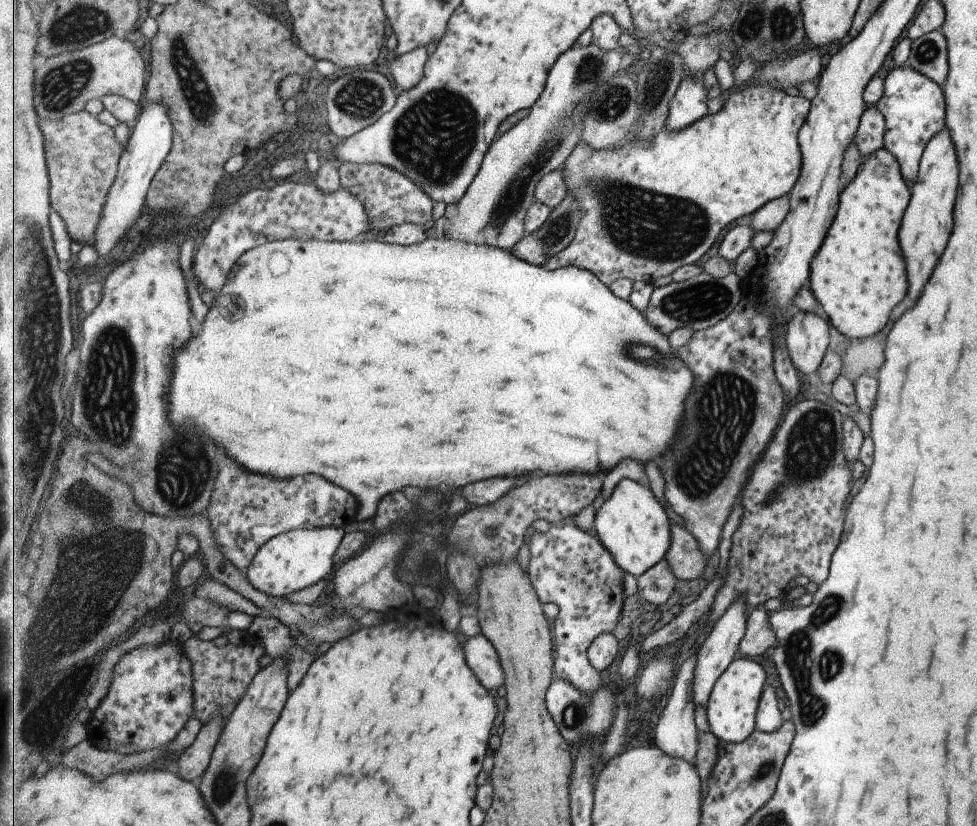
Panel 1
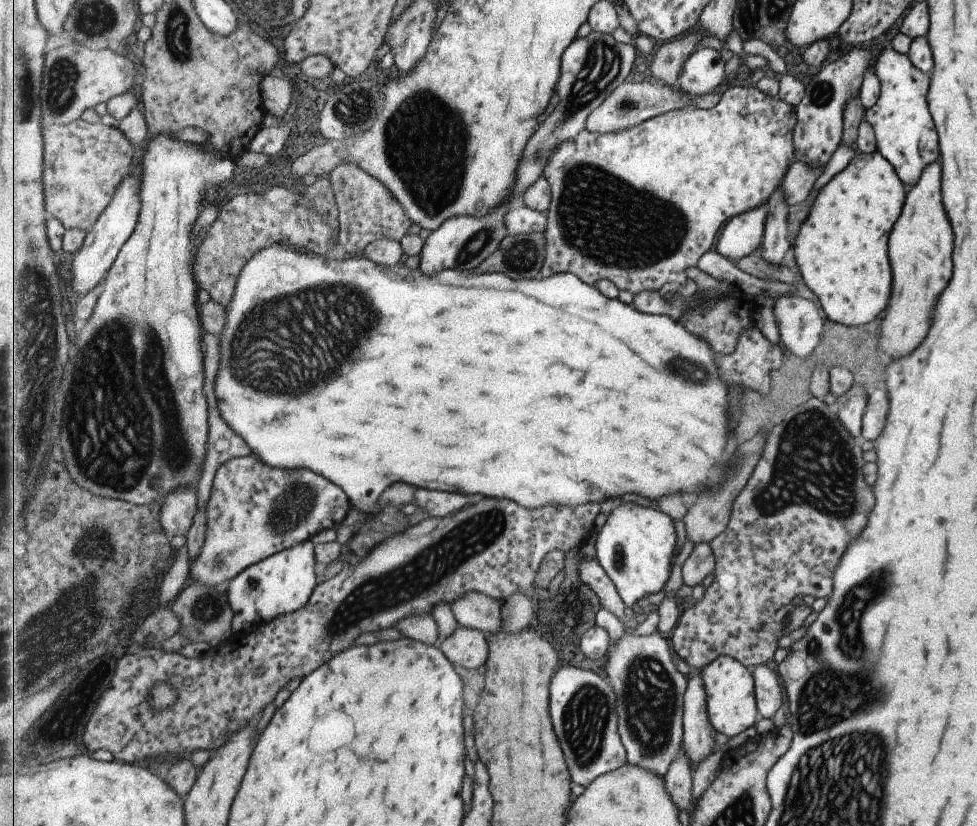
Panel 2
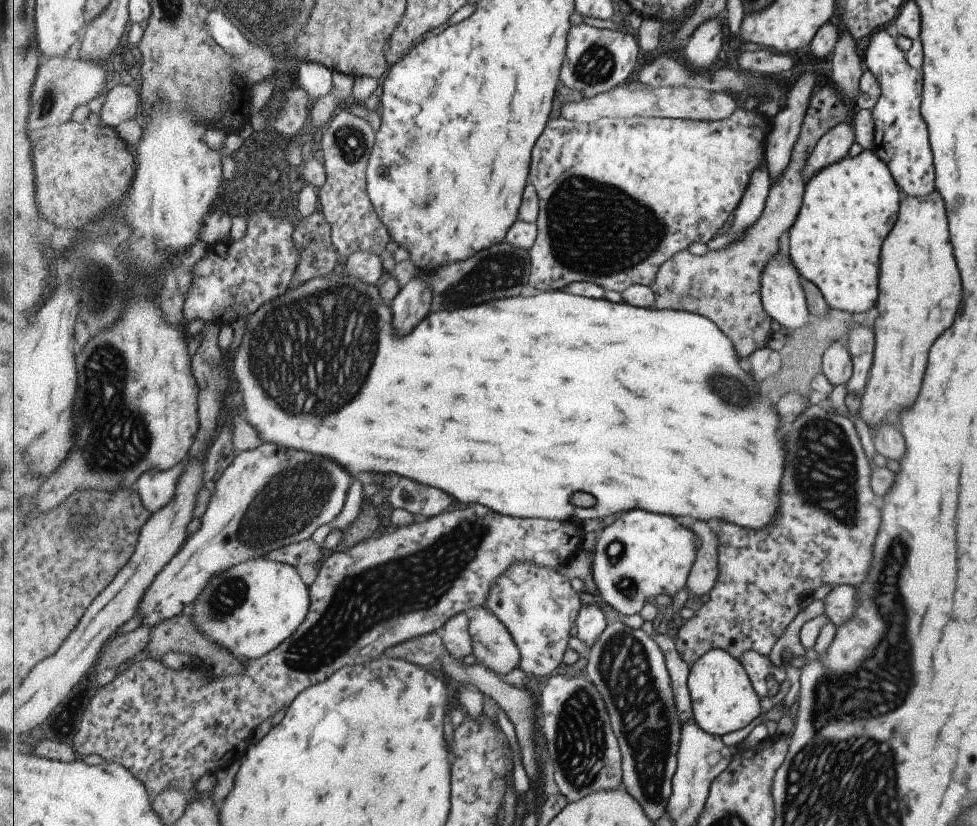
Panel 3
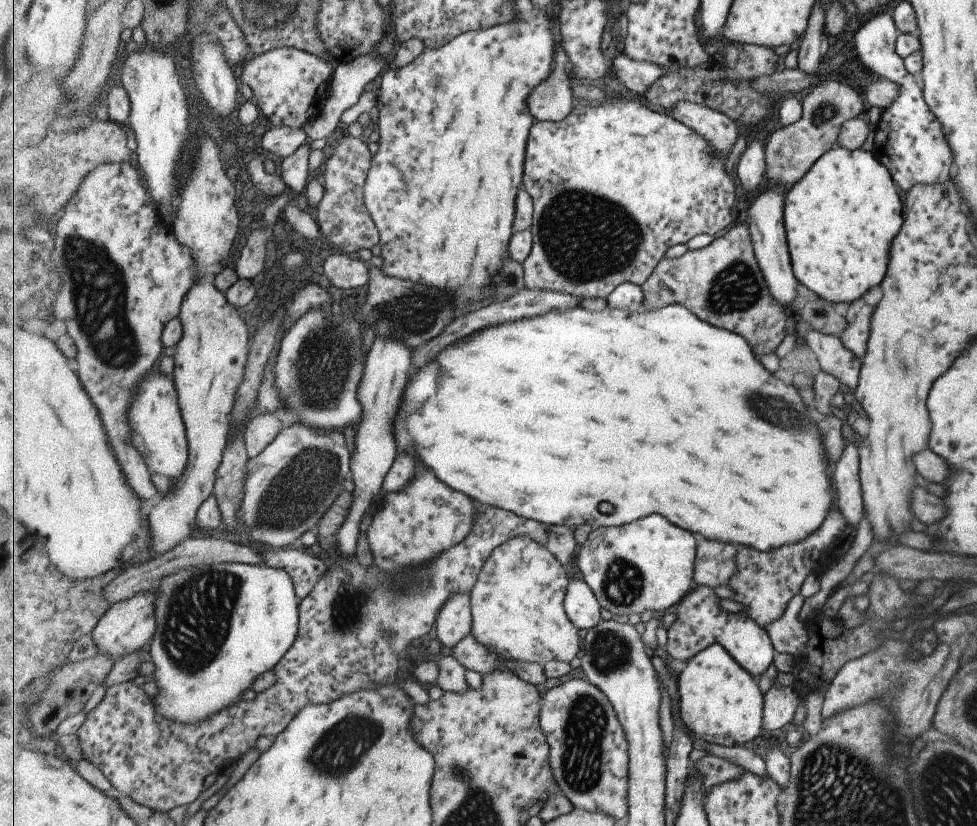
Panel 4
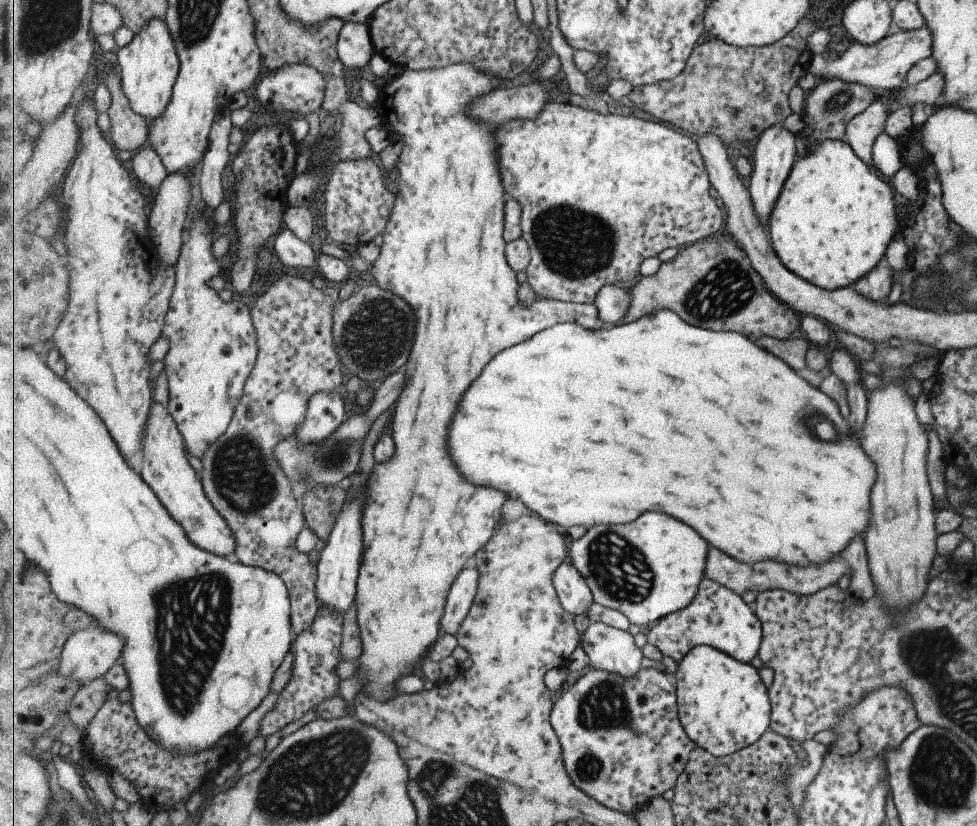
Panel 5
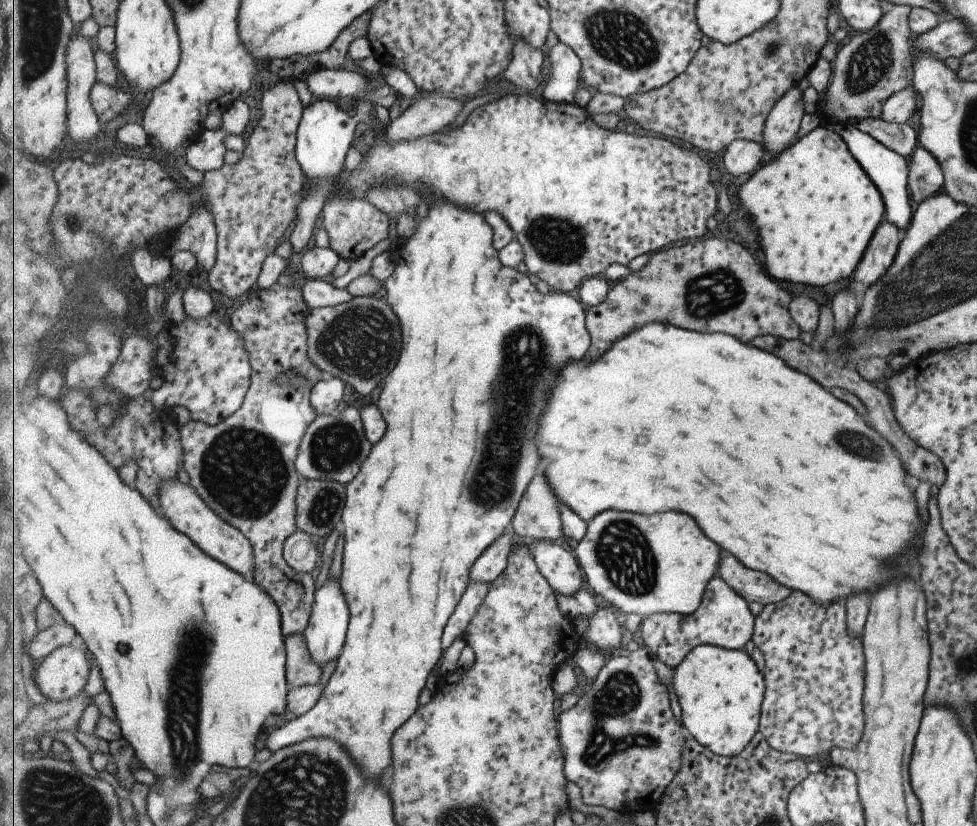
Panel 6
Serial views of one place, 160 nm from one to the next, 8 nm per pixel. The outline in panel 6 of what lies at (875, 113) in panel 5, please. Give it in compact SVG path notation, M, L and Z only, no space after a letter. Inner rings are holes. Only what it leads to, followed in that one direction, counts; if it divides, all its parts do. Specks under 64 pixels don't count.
M906 87L891 95L882 106L880 119L888 123L904 123L919 108L919 98L913 87Z

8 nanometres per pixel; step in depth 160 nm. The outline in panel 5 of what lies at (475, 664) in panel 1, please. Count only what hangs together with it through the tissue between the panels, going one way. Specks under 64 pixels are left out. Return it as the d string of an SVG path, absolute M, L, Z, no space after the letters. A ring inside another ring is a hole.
M478 566L466 568L463 576L459 576L459 580L455 582L455 588L451 588L451 600L447 600L447 614L443 618L443 633L456 636L475 602L479 585Z

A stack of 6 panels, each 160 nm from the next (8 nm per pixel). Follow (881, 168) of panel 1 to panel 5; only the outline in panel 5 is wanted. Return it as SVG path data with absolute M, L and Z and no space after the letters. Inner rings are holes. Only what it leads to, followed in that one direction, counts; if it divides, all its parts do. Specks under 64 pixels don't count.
M825 139L820 143L815 143L813 146L809 145L802 155L799 155L797 160L794 160L794 166L790 170L790 174L787 175L785 183L783 183L782 190L778 194L774 209L770 216L771 224L768 226L769 234L771 237L772 247L779 259L779 262L793 274L796 274L801 280L810 282L815 286L821 287L825 290L833 290L836 288L852 286L853 283L859 280L863 275L867 274L877 262L883 259L885 247L895 233L895 220L897 220L897 214L895 214L895 206L899 203L898 196L892 190L887 179L881 178L873 168L869 168L866 163L859 160L859 157L851 150L851 147L843 141L837 141L833 139Z

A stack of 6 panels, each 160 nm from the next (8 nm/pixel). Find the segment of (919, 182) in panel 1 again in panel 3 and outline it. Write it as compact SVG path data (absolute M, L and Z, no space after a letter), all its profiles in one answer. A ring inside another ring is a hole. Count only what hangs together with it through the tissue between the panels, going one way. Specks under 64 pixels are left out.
M937 192L929 196L913 198L902 195L898 204L898 215L891 234L883 240L879 252L879 296L877 296L877 310L879 316L875 318L872 328L874 343L871 366L868 377L859 395L858 415L868 425L868 430L875 431L881 425L897 424L899 414L911 408L921 376L925 372L927 350L931 342L947 330L959 310L961 304L961 286L959 286L959 272L955 268L955 260L951 254L951 244L947 236L947 220L943 210L943 200Z

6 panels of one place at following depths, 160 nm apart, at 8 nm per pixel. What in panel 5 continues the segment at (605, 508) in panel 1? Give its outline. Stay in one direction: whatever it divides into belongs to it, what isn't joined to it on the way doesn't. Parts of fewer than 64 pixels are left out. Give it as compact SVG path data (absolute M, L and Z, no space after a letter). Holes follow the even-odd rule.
M647 512L647 516L641 516L631 524L601 524L590 527L583 538L573 542L569 553L572 563L585 577L595 602L622 612L632 623L639 626L651 620L665 619L671 613L682 611L694 603L706 576L710 550L707 540L701 538L701 534L689 524L663 512ZM613 536L625 538L625 542L629 542L629 548L625 552L615 552Z

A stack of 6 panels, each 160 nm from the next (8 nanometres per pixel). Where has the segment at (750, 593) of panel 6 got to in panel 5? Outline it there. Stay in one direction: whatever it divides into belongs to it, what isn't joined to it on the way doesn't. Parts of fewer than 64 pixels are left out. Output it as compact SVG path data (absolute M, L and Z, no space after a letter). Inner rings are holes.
M711 548L708 556L705 578L719 581L722 585L725 585L727 588L733 590L733 592L739 593L740 595L749 592L749 590L753 594L759 595L763 591L779 589L801 596L813 594L819 589L837 583L841 574L844 575L846 572L845 562L839 562L837 559L835 559L833 564L829 562L817 565L815 568L813 568L813 566L809 566L809 568L791 568L791 566L773 564L773 562L763 562L763 564L743 564L743 562L731 558L729 554L725 554L725 552L717 550L717 548Z

